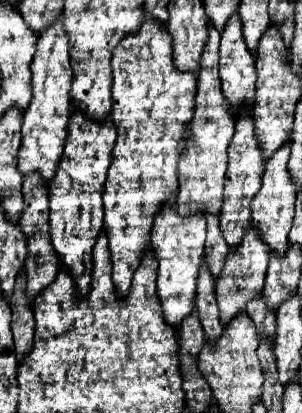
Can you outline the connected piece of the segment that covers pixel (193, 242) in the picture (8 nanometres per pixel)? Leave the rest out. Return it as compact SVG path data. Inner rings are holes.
M175 202L165 204L163 210L155 216L153 234L151 234L151 250L159 262L157 296L163 306L165 322L179 330L181 322L193 312L193 306L195 306L197 276L205 256L205 218L201 214L183 218L177 214L175 208L177 208Z

